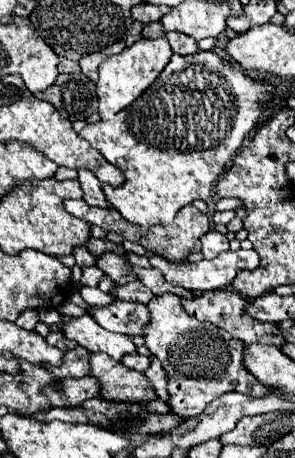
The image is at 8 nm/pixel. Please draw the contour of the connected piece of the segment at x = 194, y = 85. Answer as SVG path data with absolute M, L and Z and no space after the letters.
M199 51L199 53L193 53L193 55L173 55L171 61L167 63L167 67L161 71L161 75L157 77L157 81L141 95L137 97L129 107L125 107L123 111L119 111L117 115L113 115L111 119L107 121L99 121L99 123L93 123L93 125L87 125L83 131L79 131L79 135L89 141L95 149L99 149L105 159L113 165L117 165L119 169L125 171L125 185L121 187L109 187L109 185L103 185L103 193L107 195L107 201L129 221L129 223L137 223L137 225L143 225L143 227L149 227L149 225L169 225L173 221L173 217L177 215L177 211L189 203L193 203L195 199L211 199L213 195L213 189L215 189L215 183L217 179L223 175L223 171L227 169L227 165L231 163L233 155L239 151L243 139L257 129L263 113L269 109L269 103L275 99L275 85L271 81L259 81L259 79L253 79L249 75L245 75L243 71L237 71L225 57L219 57L217 53L213 51Z

